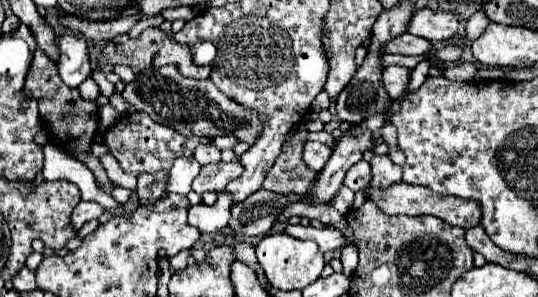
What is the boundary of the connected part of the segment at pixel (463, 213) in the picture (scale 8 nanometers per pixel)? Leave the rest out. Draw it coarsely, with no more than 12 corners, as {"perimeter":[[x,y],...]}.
{"perimeter":[[404,181],[368,193],[380,211],[434,215],[462,229],[480,223],[480,205]]}

